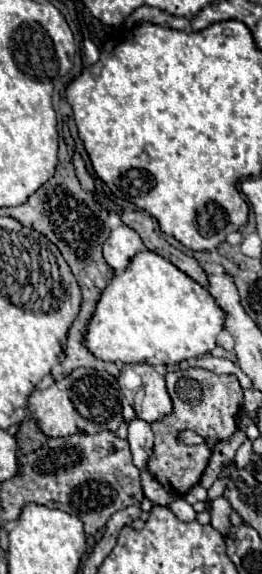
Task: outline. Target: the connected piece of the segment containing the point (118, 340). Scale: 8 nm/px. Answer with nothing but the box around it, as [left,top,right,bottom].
[85,250,225,366]

